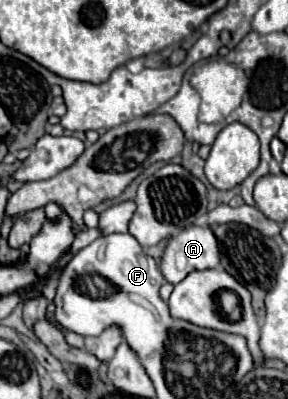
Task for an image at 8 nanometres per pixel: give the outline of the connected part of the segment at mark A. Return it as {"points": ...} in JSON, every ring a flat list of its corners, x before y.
{"points":[[186,227,176,237,168,239,160,271,172,285,180,283,192,271,216,269,220,265,218,241,210,227]]}

